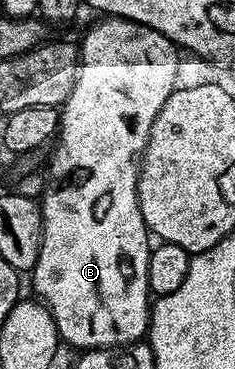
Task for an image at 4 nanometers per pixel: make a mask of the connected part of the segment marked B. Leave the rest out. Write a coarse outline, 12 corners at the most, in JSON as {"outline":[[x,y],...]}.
{"outline":[[162,32],[79,43],[30,271],[81,351],[148,333],[136,179],[177,89]]}

